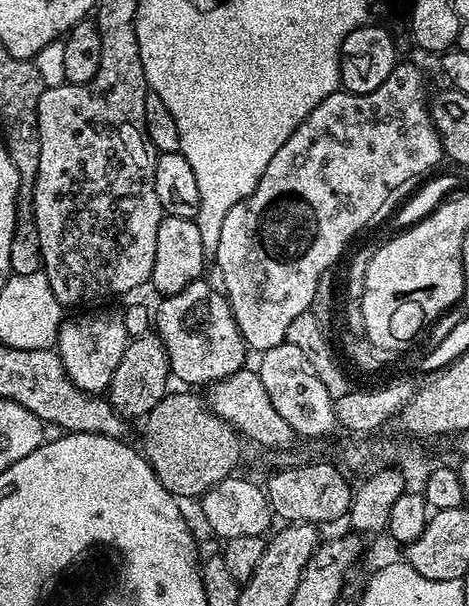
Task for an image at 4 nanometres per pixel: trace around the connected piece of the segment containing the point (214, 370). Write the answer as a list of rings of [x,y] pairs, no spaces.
[[[206,279],[188,283],[184,291],[171,297],[162,297],[152,317],[153,328],[166,348],[173,380],[183,381],[186,387],[209,387],[215,381],[247,368],[248,365],[248,346],[240,335],[230,310],[230,302],[215,289]]]

